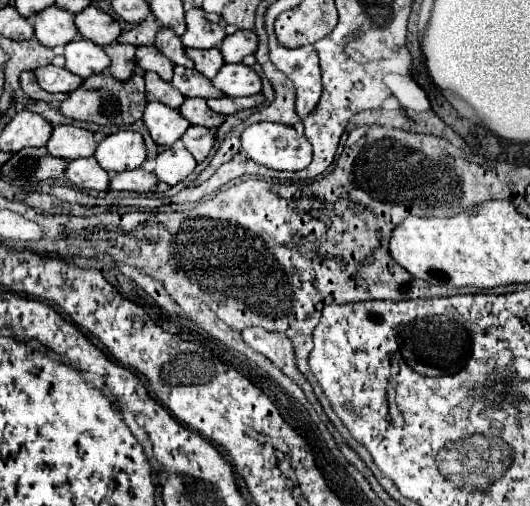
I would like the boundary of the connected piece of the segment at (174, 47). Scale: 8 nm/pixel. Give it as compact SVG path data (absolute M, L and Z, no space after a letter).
M161 28L157 32L157 38L155 38L155 48L167 56L175 66L183 66L183 68L193 68L193 62L185 56L183 52L183 44L181 40L175 36L175 32L169 32L167 28Z

